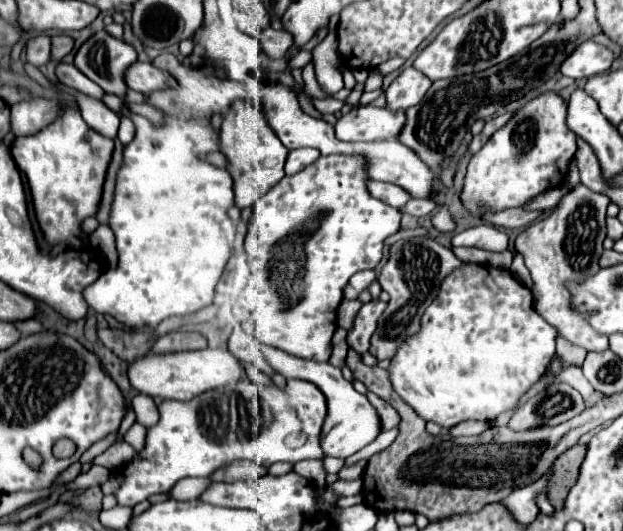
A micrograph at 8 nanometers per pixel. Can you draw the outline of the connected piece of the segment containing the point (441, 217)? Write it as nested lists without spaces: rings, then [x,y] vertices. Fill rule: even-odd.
[[[445,206],[433,216],[433,226],[435,226],[439,232],[451,232],[451,230],[455,230],[455,220],[453,220],[451,212],[449,212]]]

